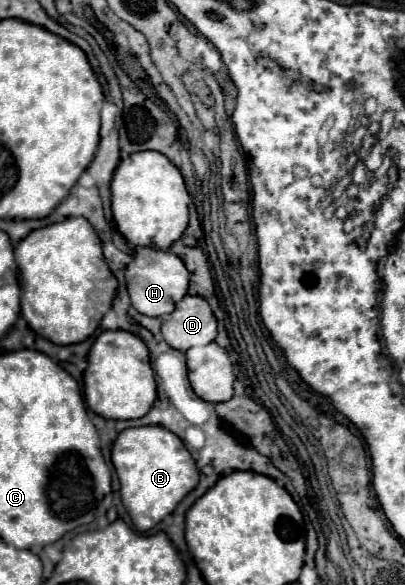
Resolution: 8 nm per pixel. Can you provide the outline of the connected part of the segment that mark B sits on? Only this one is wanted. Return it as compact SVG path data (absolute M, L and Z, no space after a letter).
M163 426L123 430L113 444L111 458L121 482L123 506L139 532L147 532L157 526L199 484L199 470L189 450Z

